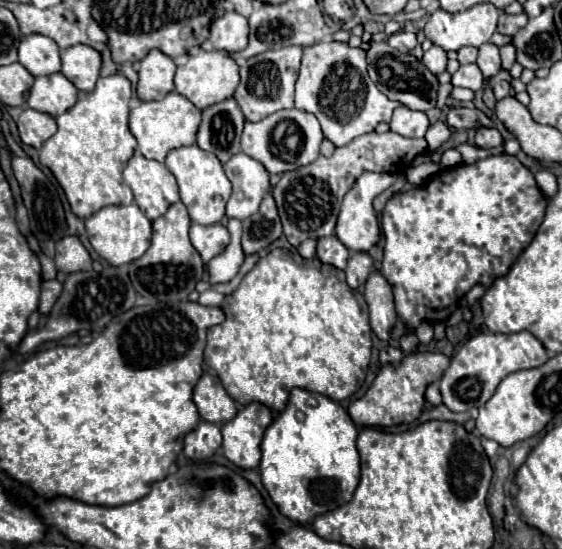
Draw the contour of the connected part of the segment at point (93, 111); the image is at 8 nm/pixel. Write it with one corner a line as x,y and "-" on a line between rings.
123,74
99,78
93,92
83,96
71,110
57,116
59,130
39,150
41,164
51,168
71,204
73,214
79,218
89,218
111,204
133,202
131,188
123,184
123,168
137,146
127,122
129,100
131,82

